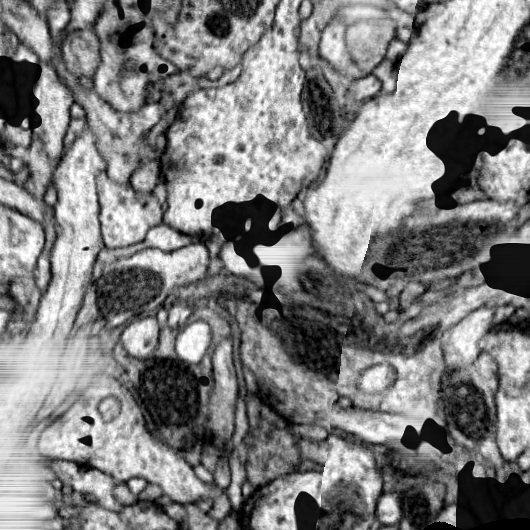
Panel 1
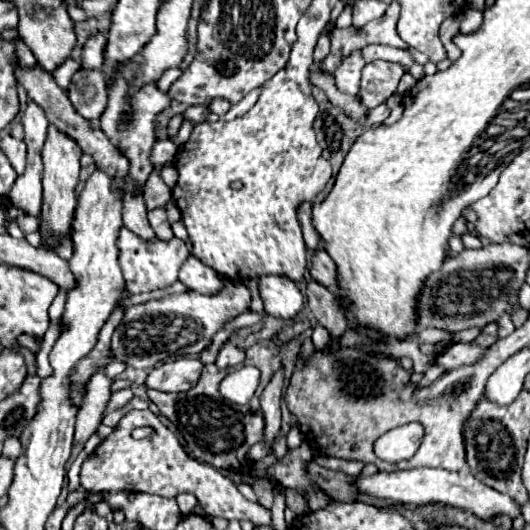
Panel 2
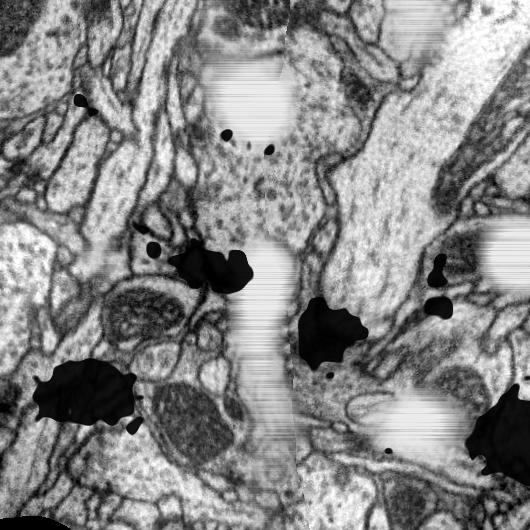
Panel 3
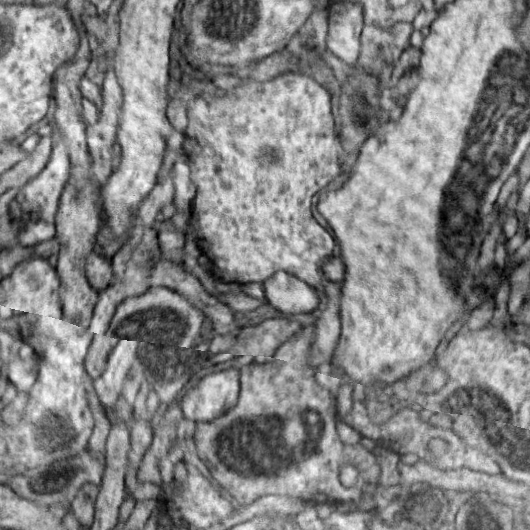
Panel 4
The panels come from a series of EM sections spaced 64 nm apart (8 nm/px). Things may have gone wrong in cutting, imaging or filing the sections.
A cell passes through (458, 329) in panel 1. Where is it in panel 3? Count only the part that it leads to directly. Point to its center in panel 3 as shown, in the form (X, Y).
(512, 317)

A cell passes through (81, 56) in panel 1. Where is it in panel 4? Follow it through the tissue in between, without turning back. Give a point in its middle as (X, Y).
(89, 90)

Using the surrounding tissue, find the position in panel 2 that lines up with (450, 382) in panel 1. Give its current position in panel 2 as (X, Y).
(482, 430)

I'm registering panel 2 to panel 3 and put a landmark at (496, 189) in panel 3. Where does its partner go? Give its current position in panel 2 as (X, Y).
(486, 219)

